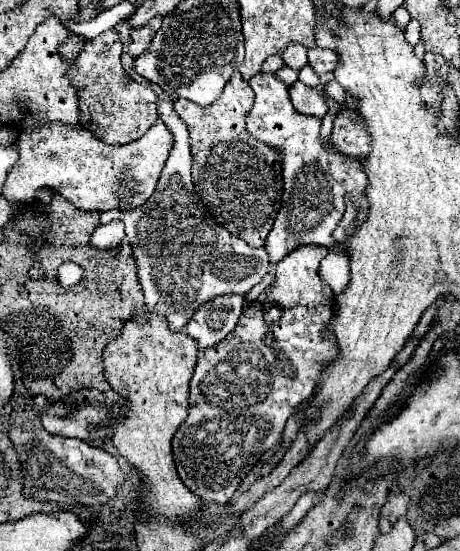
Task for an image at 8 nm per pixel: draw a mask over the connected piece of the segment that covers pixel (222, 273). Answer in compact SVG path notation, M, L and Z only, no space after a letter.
M158 98L158 106L160 120L174 136L174 146L158 180L158 188L140 208L126 212L102 212L100 224L108 224L112 218L120 218L124 222L125 235L138 264L138 278L144 290L146 308L162 312L168 318L170 328L178 332L200 304L228 292L246 294L252 286L264 280L272 264L264 246L252 248L238 236L230 234L208 214L200 198L196 200L196 190L190 178L192 158L188 130L174 112L172 100Z

